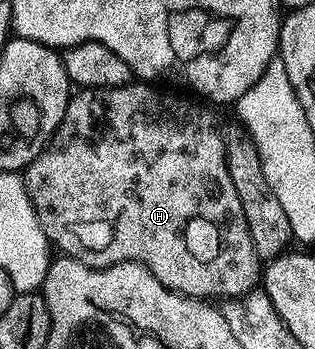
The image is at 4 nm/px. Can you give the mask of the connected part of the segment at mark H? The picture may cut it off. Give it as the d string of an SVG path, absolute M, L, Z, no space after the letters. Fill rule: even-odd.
M131 83L115 89L82 89L71 96L66 114L58 132L54 134L50 144L42 150L41 155L26 166L24 180L26 190L32 199L32 207L42 224L47 241L53 237L66 237L70 229L66 217L78 217L78 245L61 245L59 254L76 259L94 269L106 269L109 265L119 265L121 261L139 261L164 287L182 294L184 297L199 299L239 299L253 293L260 285L260 258L252 247L252 235L248 231L248 223L244 219L244 207L240 207L240 195L236 195L236 186L232 183L232 175L228 175L226 148L222 142L222 129L214 122L214 117L205 109L205 104L197 100L185 101L182 97L173 97L170 93L161 93L150 83Z

